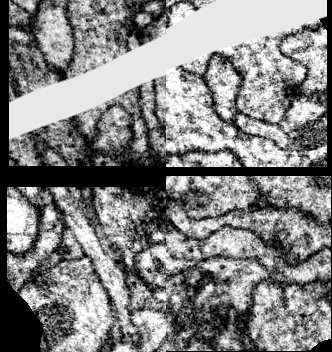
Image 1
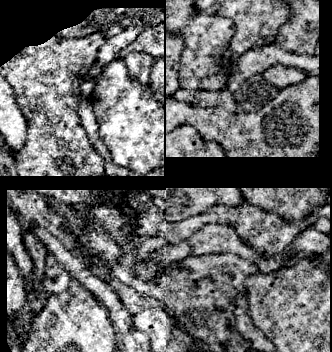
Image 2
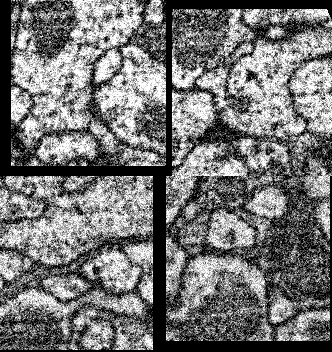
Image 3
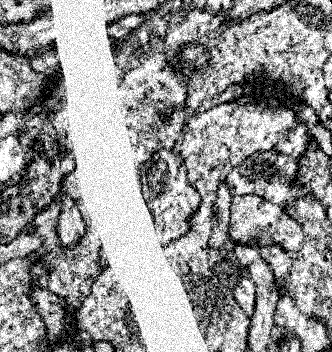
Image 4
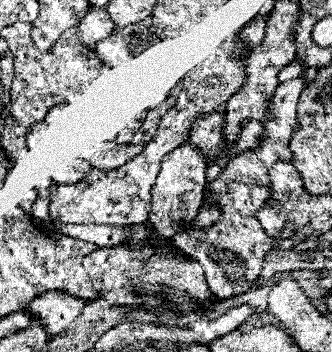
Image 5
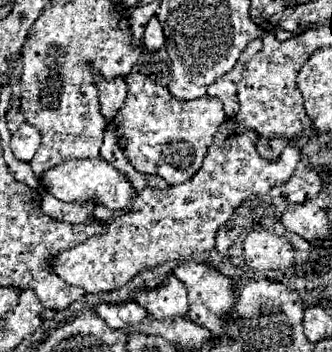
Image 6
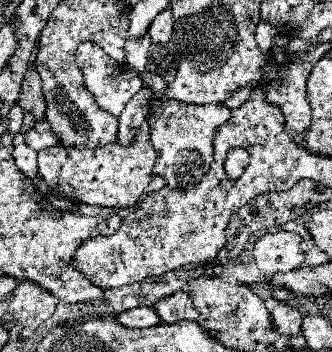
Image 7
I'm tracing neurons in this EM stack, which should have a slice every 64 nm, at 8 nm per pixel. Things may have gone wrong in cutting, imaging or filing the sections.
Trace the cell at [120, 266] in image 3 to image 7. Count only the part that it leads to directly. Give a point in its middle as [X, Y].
[172, 310]

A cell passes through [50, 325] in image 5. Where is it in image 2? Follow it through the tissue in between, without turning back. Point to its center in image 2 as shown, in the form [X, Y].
[1, 113]

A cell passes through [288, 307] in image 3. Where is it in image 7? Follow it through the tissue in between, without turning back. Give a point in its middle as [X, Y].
[319, 335]

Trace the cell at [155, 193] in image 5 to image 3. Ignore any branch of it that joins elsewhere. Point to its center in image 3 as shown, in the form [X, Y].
[148, 105]

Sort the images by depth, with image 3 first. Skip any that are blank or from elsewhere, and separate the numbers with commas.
3, 6, 7, 4, 2, 1, 5

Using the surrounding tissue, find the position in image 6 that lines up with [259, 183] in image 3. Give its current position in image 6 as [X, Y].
[287, 200]

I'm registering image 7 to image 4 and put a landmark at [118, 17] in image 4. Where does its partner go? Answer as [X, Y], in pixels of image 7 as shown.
[145, 331]

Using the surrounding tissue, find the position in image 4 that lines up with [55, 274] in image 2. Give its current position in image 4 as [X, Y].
[44, 60]

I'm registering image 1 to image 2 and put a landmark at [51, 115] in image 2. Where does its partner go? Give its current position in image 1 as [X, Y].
[100, 40]

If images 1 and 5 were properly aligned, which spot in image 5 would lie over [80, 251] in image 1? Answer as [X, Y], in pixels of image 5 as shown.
[206, 345]

